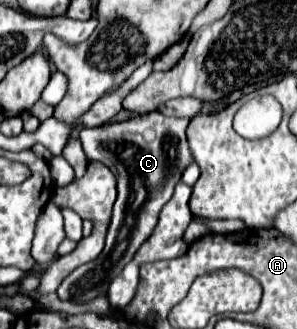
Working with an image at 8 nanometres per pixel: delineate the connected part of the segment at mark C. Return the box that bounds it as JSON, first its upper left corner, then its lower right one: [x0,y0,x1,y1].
[57,111,193,305]

